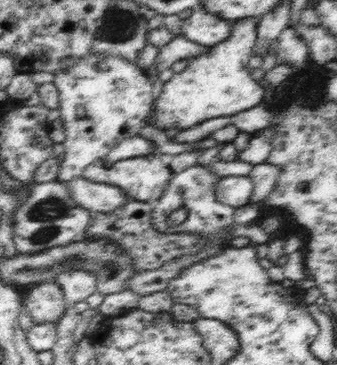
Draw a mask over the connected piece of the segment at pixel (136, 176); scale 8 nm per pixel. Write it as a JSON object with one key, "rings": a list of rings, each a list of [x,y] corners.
{"rings":[[[151,153],[143,157],[121,159],[109,166],[104,163],[103,159],[98,159],[83,170],[82,177],[93,183],[105,183],[120,187],[129,200],[153,203],[162,196],[172,178],[173,172],[169,168],[168,159],[166,155]]]}

